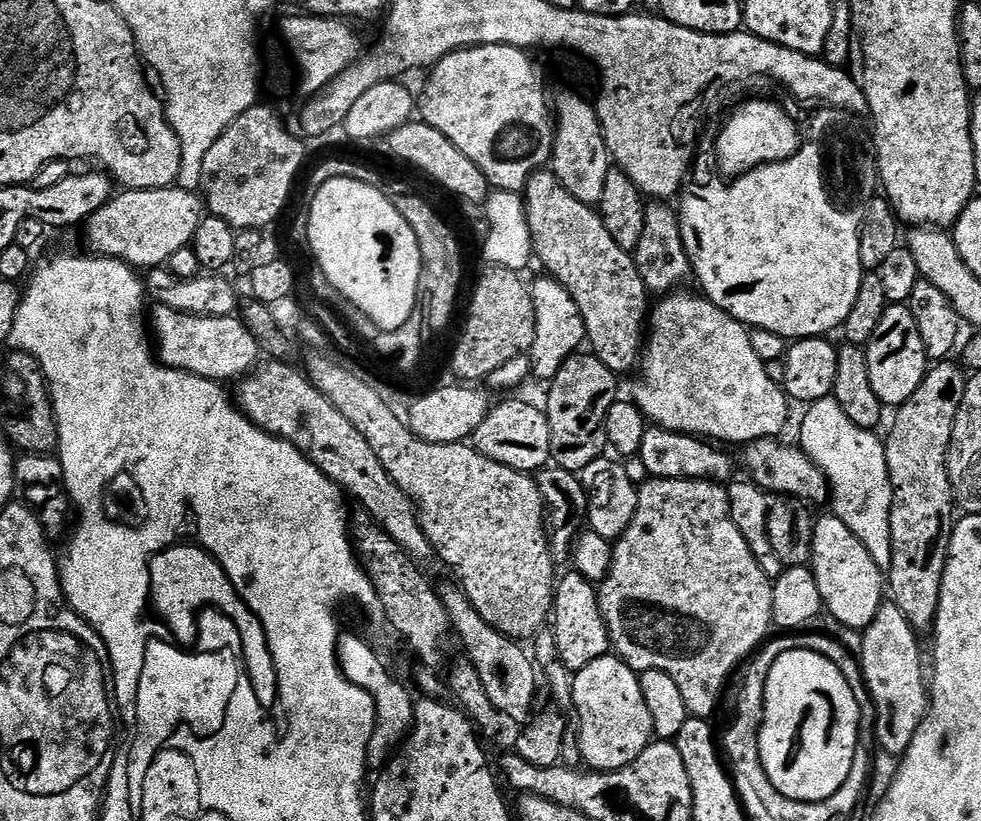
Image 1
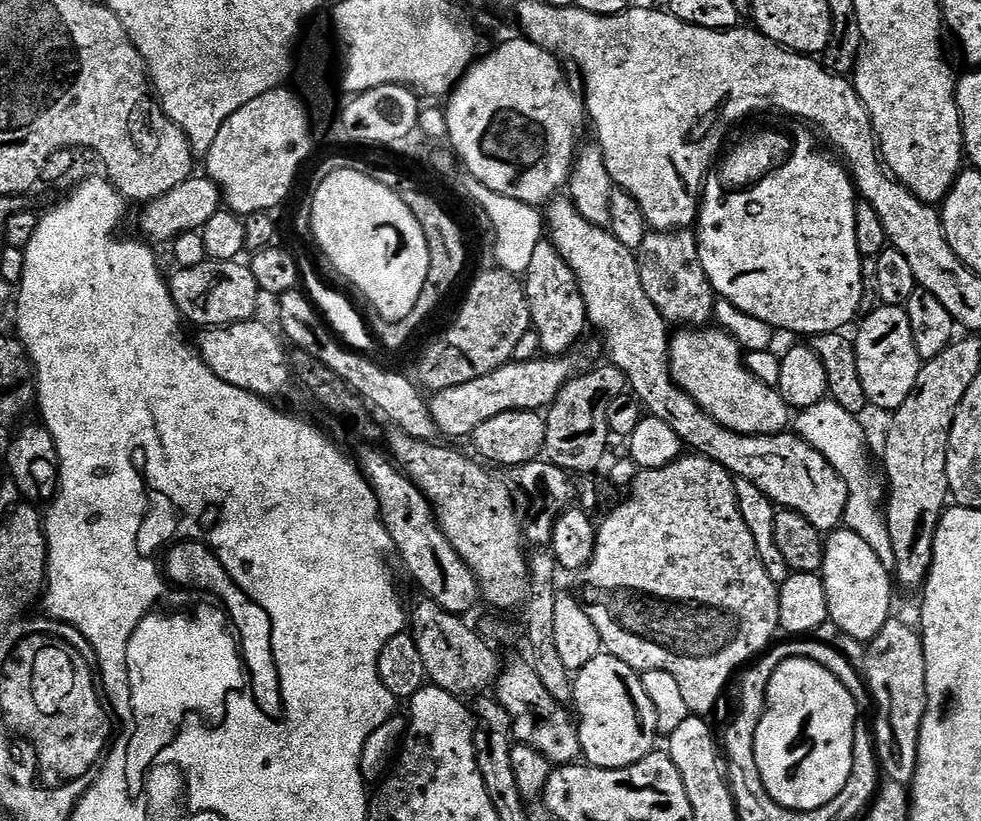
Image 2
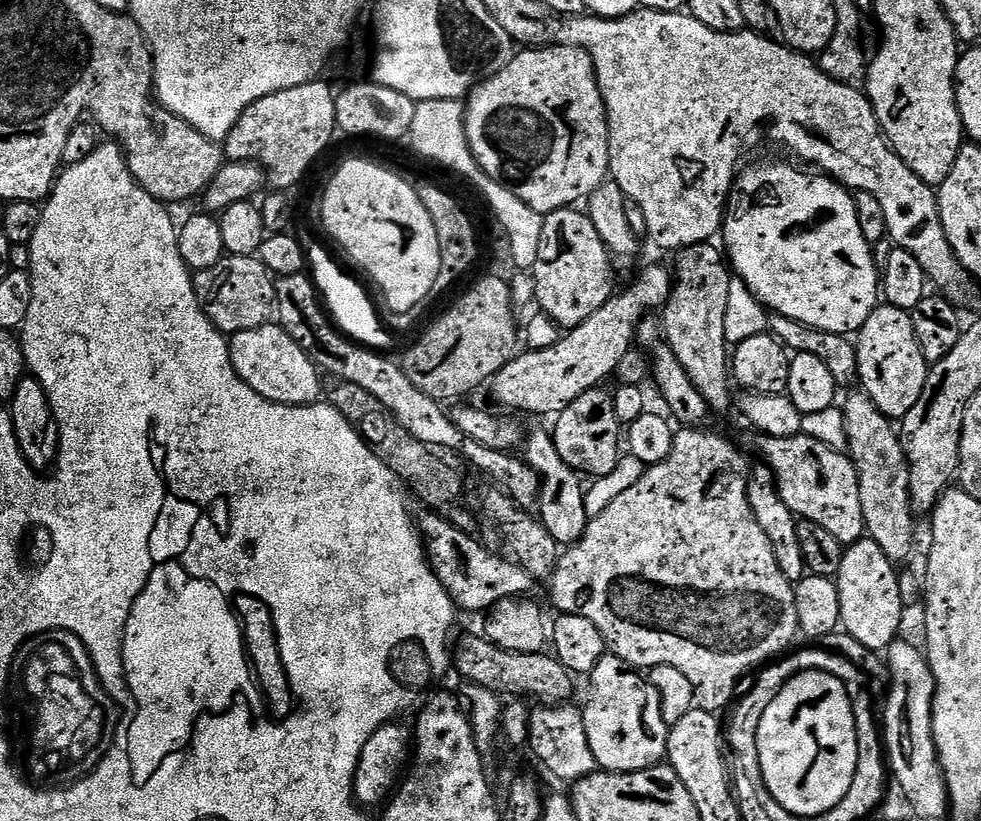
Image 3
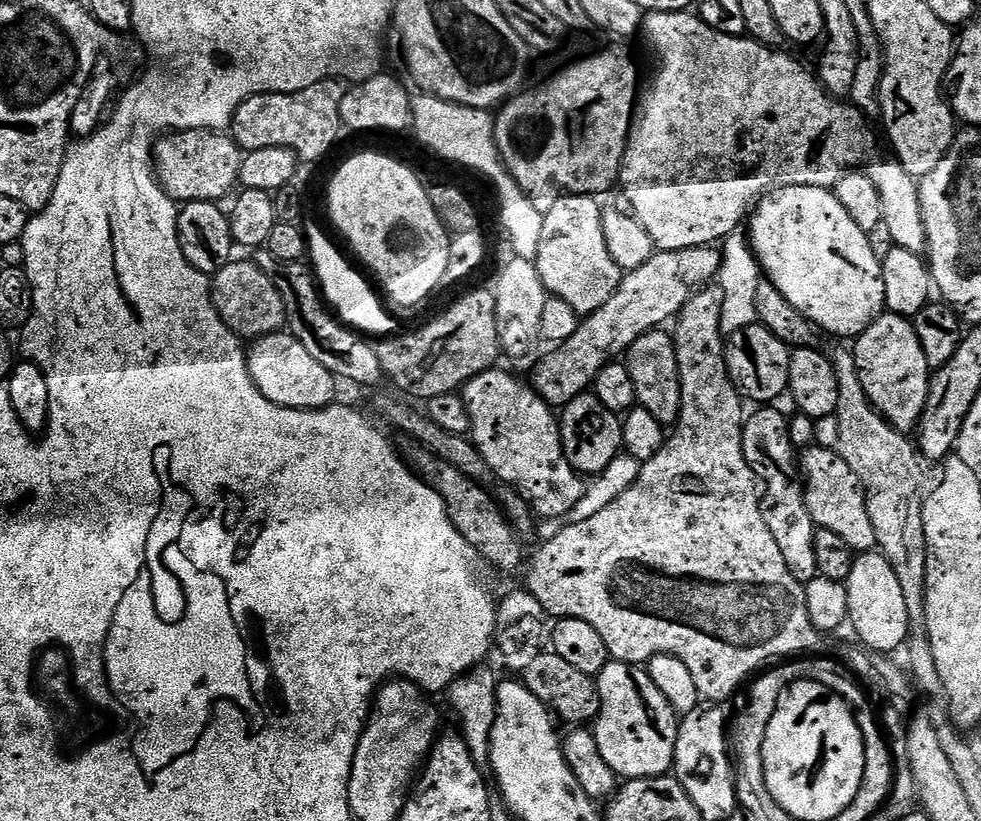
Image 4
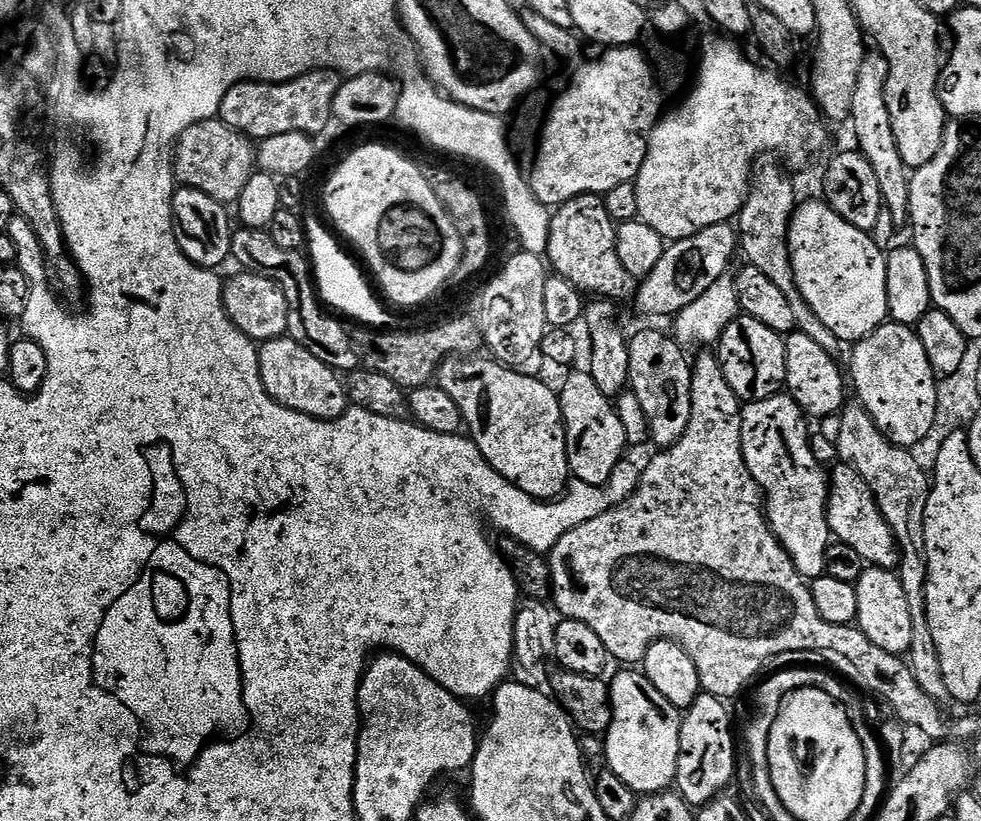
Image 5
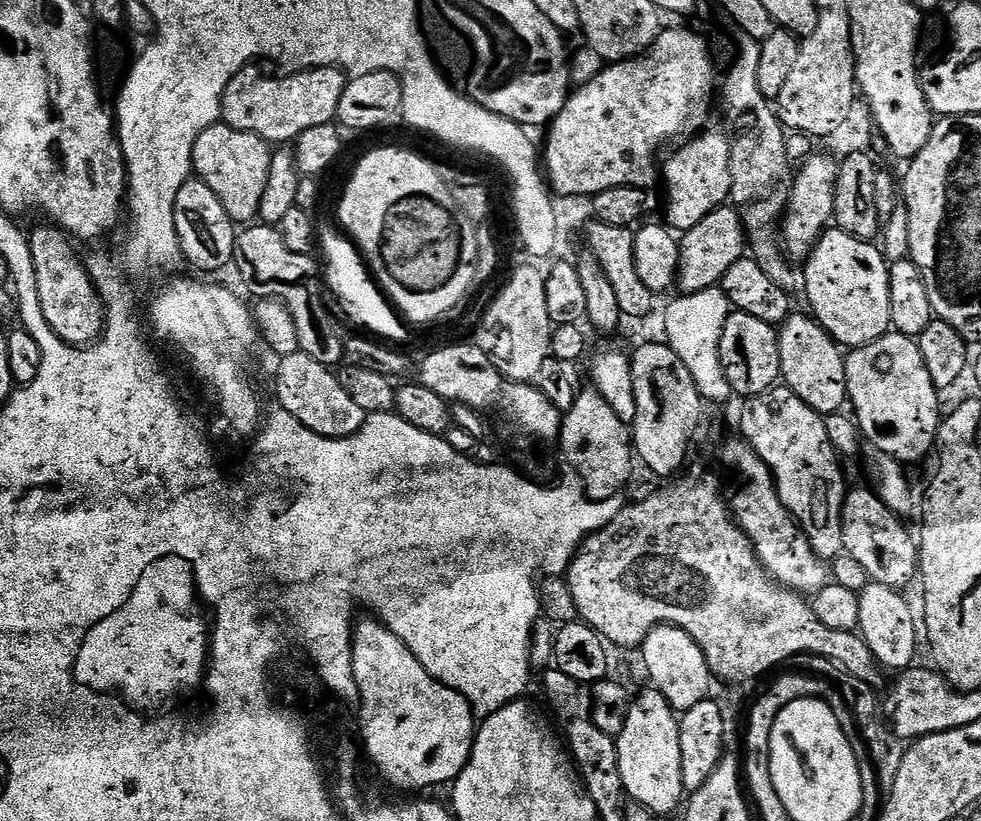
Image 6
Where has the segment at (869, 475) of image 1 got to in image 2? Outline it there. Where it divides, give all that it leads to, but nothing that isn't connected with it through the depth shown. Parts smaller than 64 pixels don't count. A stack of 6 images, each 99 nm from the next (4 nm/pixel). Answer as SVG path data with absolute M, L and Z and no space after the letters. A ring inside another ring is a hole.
M825 398L822 402L815 403L814 406L810 406L803 409L794 420L794 424L797 424L799 435L801 435L808 444L814 446L828 461L832 462L833 466L839 471L839 476L846 482L848 488L848 500L847 510L844 515L845 525L851 529L852 532L858 533L858 535L866 542L870 543L870 546L878 558L884 564L894 566L897 562L897 555L893 550L893 539L890 538L890 532L888 528L887 515L884 511L884 503L886 500L886 486L883 477L880 477L872 471L870 466L870 448L868 446L868 438L863 426L860 424L860 418L855 413L846 411L840 403L831 398Z

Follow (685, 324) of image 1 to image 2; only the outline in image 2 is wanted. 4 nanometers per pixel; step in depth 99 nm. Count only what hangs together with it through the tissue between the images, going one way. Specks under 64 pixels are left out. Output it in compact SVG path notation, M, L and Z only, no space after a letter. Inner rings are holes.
M708 326L703 330L680 330L677 336L675 333L671 337L668 356L672 360L672 376L676 379L676 384L686 390L715 420L722 422L722 426L738 434L775 436L776 433L785 431L790 424L790 416L788 420L790 405L775 387L767 385L751 372L748 368L745 349L741 347L739 341L724 328L712 327Z

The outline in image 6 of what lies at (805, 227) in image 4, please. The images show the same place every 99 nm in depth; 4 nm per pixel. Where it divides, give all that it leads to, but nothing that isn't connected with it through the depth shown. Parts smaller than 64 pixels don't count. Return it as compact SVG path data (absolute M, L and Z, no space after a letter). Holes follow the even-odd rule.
M832 226L821 236L806 262L802 275L806 297L812 303L815 319L829 332L837 344L848 350L864 348L882 338L892 328L892 302L890 300L890 264L885 253L875 243L859 240L839 226Z

